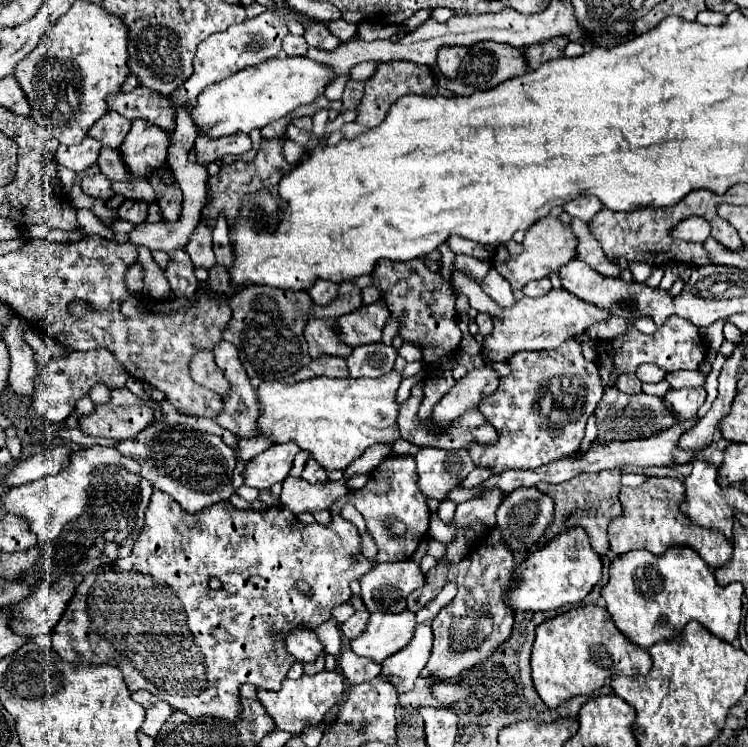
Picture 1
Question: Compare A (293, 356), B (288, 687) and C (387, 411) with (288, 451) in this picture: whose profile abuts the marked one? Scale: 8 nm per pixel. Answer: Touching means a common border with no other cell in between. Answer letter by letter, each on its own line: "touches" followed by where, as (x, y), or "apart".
A: apart
B: apart
C: touches (288, 441)

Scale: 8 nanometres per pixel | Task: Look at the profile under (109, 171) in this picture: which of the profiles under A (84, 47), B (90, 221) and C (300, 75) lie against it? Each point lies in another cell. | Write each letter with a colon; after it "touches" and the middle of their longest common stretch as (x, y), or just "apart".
A: apart
B: apart
C: apart

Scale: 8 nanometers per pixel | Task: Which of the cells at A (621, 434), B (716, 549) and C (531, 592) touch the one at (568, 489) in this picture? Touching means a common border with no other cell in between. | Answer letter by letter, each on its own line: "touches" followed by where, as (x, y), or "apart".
A: apart
B: touches (607, 533)
C: touches (586, 534)

